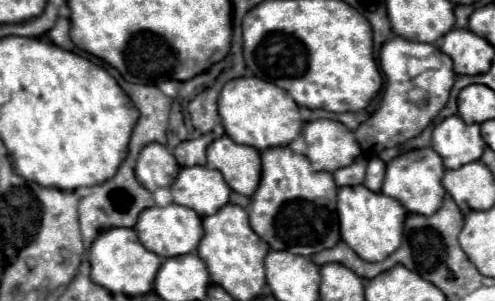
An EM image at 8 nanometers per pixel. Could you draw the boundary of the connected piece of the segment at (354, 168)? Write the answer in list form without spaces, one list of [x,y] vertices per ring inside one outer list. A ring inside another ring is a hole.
[[[360,157],[360,159],[356,159],[356,163],[352,163],[348,167],[342,167],[340,171],[336,171],[334,173],[336,185],[338,187],[344,187],[344,185],[360,185],[364,181],[366,165],[368,165],[368,159],[366,157]]]

